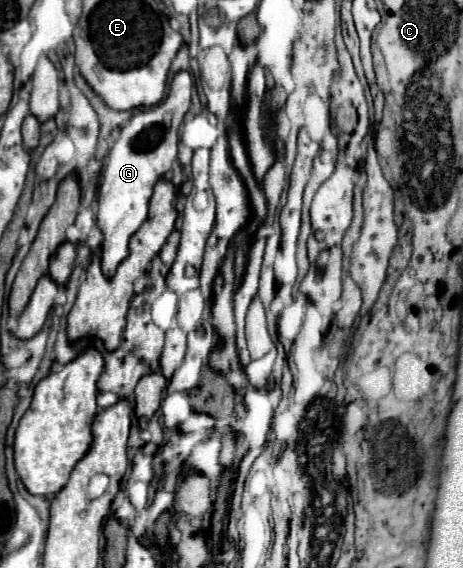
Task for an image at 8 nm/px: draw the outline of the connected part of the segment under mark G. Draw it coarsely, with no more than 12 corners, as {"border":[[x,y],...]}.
{"border":[[192,78],[138,110],[108,152],[98,190],[106,278],[148,218],[178,156]]}

